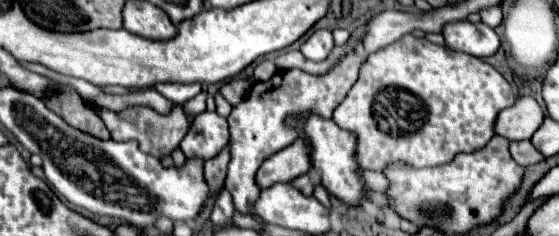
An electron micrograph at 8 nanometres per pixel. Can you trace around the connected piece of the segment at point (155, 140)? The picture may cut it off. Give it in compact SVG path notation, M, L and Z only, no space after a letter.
M174 105L172 113L168 113L168 115L158 115L148 107L130 107L130 109L124 109L120 113L100 109L100 107L94 107L94 109L104 119L106 127L110 131L110 137L114 141L134 139L140 143L140 149L144 149L144 153L154 153L156 157L162 157L164 153L172 153L174 147L178 147L178 143L182 141L184 133L188 131L188 123L186 123L186 115L182 111L182 105Z

